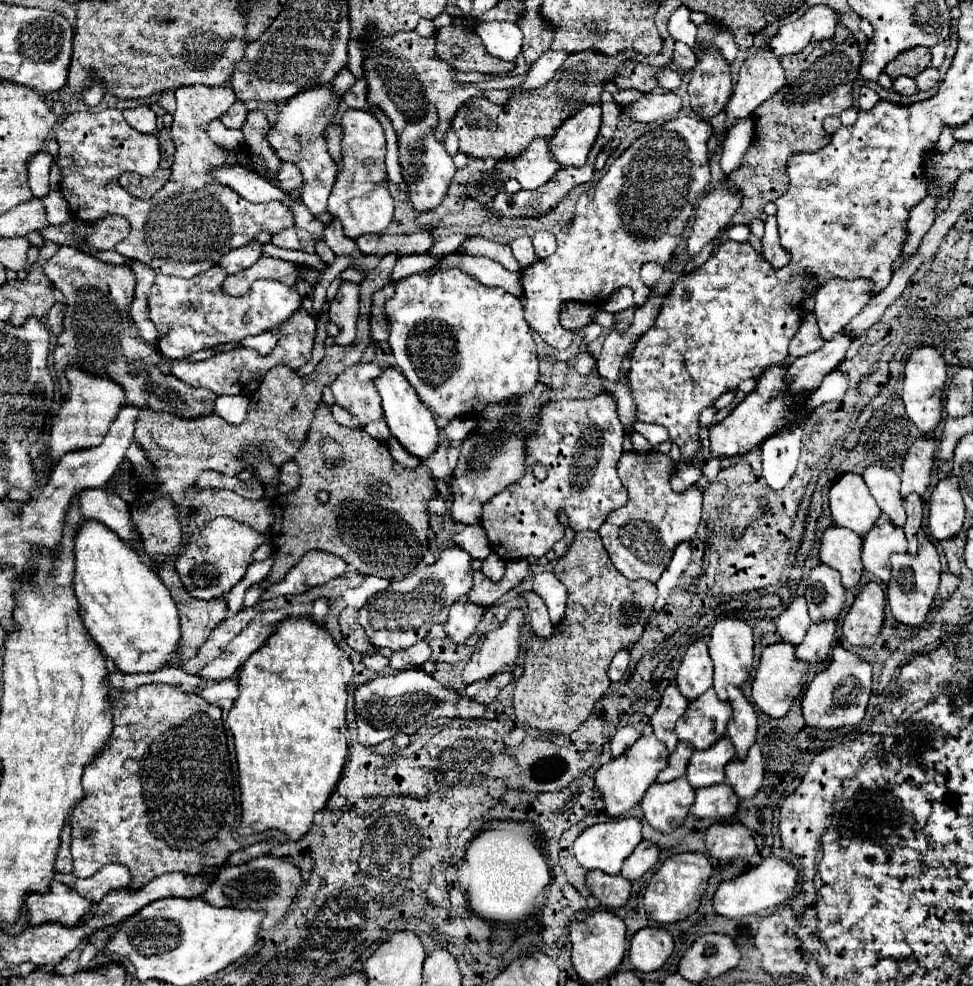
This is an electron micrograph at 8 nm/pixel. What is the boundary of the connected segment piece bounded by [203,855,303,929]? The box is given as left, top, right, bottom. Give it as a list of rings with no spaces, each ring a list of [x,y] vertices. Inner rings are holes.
[[[263,855],[257,859],[251,859],[243,865],[225,865],[225,869],[219,869],[219,875],[215,877],[213,885],[205,891],[203,899],[209,901],[211,905],[225,905],[225,907],[235,907],[235,909],[263,909],[267,911],[261,927],[269,929],[271,925],[275,925],[289,909],[289,905],[293,903],[299,885],[303,883],[303,875],[301,869],[271,857],[271,855]]]

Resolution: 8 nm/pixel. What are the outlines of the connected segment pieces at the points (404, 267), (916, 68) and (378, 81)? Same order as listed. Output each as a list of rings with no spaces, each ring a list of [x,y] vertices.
[[[405,255],[405,257],[399,257],[395,269],[393,269],[393,281],[399,281],[399,279],[405,279],[413,273],[425,273],[429,271],[435,261],[439,261],[439,257],[431,257],[431,255]]]
[[[915,47],[915,49],[907,49],[905,53],[899,53],[899,57],[895,57],[895,61],[891,61],[891,65],[887,65],[885,73],[891,79],[897,79],[901,75],[915,77],[923,69],[927,69],[929,63],[931,63],[931,49]]]
[[[417,31],[415,33],[395,33],[395,37],[373,37],[367,41],[365,51],[365,61],[363,61],[363,71],[365,71],[365,81],[367,81],[367,105],[381,109],[387,119],[391,121],[395,133],[403,133],[405,125],[411,121],[421,121],[423,113],[427,113],[429,105],[433,105],[439,113],[439,121],[433,129],[435,137],[439,141],[445,141],[447,131],[451,129],[451,121],[455,113],[473,97],[485,97],[491,99],[497,105],[505,105],[515,91],[531,91],[537,87],[543,87],[555,71],[561,67],[565,61],[567,53],[565,51],[547,51],[543,53],[527,71],[527,77],[521,85],[517,87],[507,87],[507,89],[477,89],[471,83],[461,83],[455,79],[453,67],[436,58],[435,39],[433,37],[421,37]]]

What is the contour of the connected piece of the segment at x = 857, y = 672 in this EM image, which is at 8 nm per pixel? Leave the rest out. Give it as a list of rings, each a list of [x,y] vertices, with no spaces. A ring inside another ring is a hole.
[[[835,647],[831,665],[809,683],[801,699],[803,719],[809,727],[819,729],[839,729],[847,725],[859,725],[865,715],[869,695],[871,695],[871,665],[847,649]]]

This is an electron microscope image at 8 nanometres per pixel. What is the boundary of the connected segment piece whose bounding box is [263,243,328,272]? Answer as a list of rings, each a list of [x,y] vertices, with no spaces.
[[[271,243],[263,245],[263,255],[271,255],[271,257],[279,257],[279,259],[287,259],[287,261],[293,261],[297,265],[311,265],[315,269],[323,272],[327,269],[328,265],[323,263],[315,253],[309,255],[309,253],[303,253],[303,251],[289,251],[289,249],[281,249],[281,247],[275,247]]]

